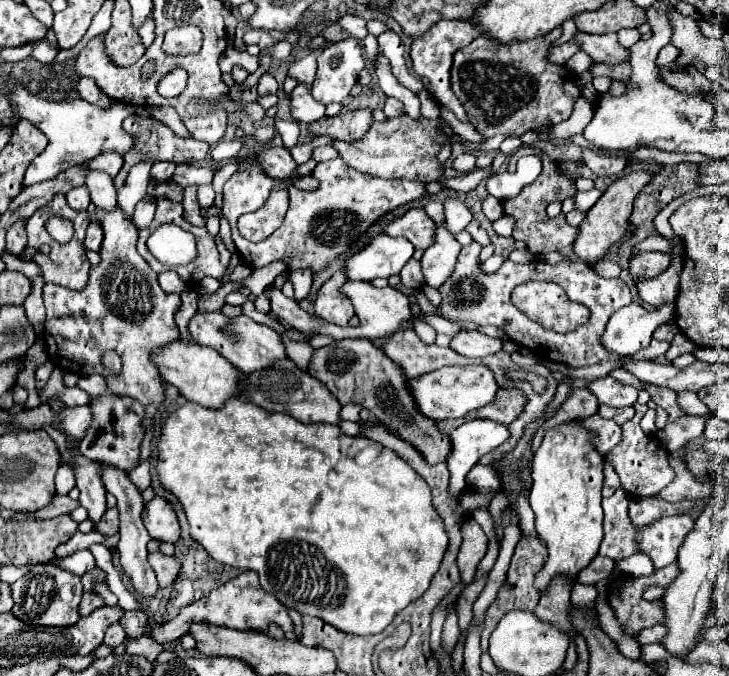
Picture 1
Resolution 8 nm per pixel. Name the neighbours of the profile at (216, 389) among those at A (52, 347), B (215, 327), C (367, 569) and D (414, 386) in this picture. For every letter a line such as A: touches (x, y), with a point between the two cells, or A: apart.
A: touches (152, 351)
B: touches (219, 355)
C: touches (210, 407)
D: apart

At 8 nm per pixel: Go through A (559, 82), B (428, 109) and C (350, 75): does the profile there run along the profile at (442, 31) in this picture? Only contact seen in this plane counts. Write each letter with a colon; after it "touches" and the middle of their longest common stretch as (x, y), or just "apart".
A: touches (450, 79)
B: touches (433, 97)
C: apart

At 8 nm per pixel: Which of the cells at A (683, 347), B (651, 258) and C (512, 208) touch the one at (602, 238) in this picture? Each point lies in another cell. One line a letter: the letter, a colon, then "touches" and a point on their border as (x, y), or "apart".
A: apart
B: apart
C: touches (576, 235)

